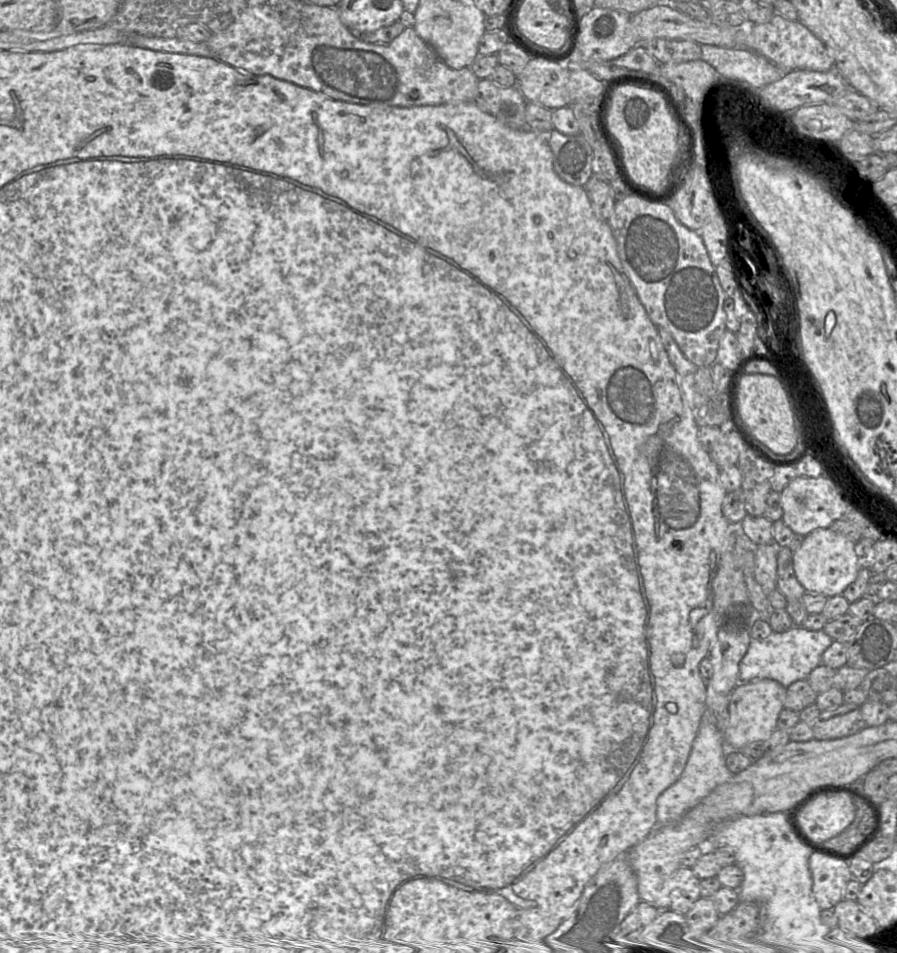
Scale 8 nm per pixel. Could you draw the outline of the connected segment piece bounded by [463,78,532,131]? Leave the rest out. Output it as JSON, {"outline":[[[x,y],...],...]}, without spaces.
{"outline":[[[484,78],[484,79],[481,79],[479,83],[479,97],[477,98],[477,100],[475,102],[463,102],[463,103],[476,103],[486,112],[490,113],[491,115],[496,117],[499,121],[501,121],[504,125],[510,128],[513,128],[518,131],[532,131],[532,128],[527,122],[526,116],[525,116],[527,102],[528,101],[523,96],[521,90],[517,86],[505,87],[505,86],[499,85],[492,79]]]}

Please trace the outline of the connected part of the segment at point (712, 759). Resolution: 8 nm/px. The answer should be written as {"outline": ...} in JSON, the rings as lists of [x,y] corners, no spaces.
{"outline":[[[705,715],[700,723],[697,735],[693,741],[690,755],[679,779],[663,791],[657,799],[656,815],[658,826],[665,826],[677,821],[689,809],[708,796],[717,786],[729,781],[733,773],[727,768],[725,755],[734,748],[725,744],[721,730]]]}

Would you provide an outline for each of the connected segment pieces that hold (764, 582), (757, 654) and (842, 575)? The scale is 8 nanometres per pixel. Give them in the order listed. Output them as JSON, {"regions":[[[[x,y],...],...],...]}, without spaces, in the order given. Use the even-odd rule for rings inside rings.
{"regions":[[[[774,543],[760,545],[755,555],[754,578],[766,596],[777,587],[777,559],[779,547]]],[[[794,625],[782,632],[776,631],[766,638],[752,638],[740,662],[740,681],[767,678],[787,687],[795,681],[807,679],[810,672],[822,663],[822,655],[833,641],[824,630],[810,630],[802,625]]],[[[832,528],[816,529],[803,536],[800,544],[793,551],[795,575],[806,591],[823,594],[827,597],[842,595],[853,583],[861,565],[855,551],[856,543]]]]}

